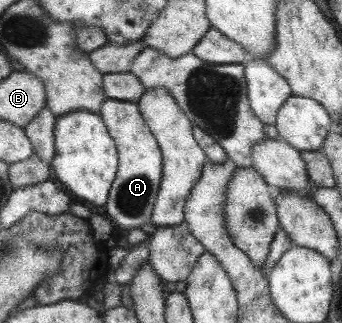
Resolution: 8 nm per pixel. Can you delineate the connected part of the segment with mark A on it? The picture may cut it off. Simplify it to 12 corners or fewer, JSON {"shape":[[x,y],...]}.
{"shape":[[131,101],[100,108],[118,147],[105,212],[129,230],[148,222],[162,149]]}

